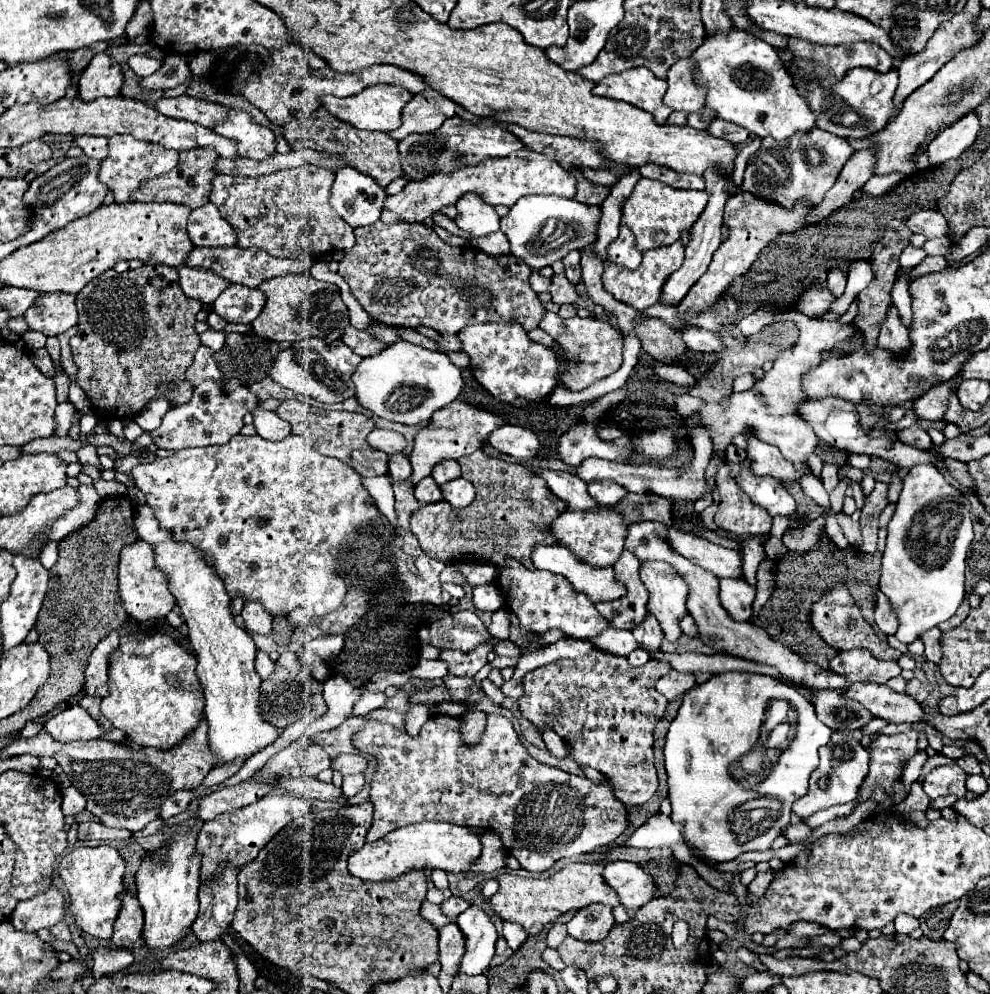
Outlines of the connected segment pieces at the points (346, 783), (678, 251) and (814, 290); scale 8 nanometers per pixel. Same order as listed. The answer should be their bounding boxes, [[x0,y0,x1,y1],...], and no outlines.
[[343,773,365,797],[599,241,683,311],[797,283,835,317]]

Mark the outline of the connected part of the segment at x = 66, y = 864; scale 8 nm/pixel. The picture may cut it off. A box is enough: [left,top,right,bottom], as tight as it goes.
[59,845,125,939]

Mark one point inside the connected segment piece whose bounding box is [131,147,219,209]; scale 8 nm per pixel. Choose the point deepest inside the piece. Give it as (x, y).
(189, 182)

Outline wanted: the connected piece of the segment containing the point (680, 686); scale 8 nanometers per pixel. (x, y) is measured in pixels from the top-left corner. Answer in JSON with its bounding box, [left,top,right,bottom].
[657,671,695,701]

